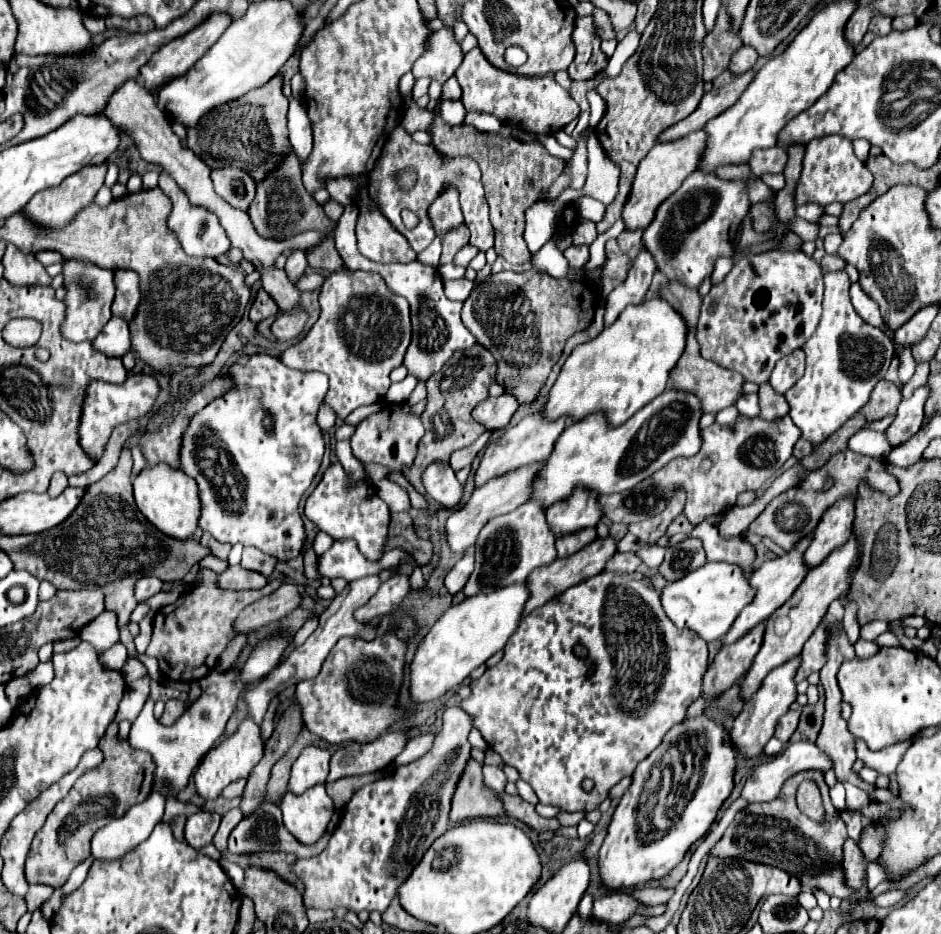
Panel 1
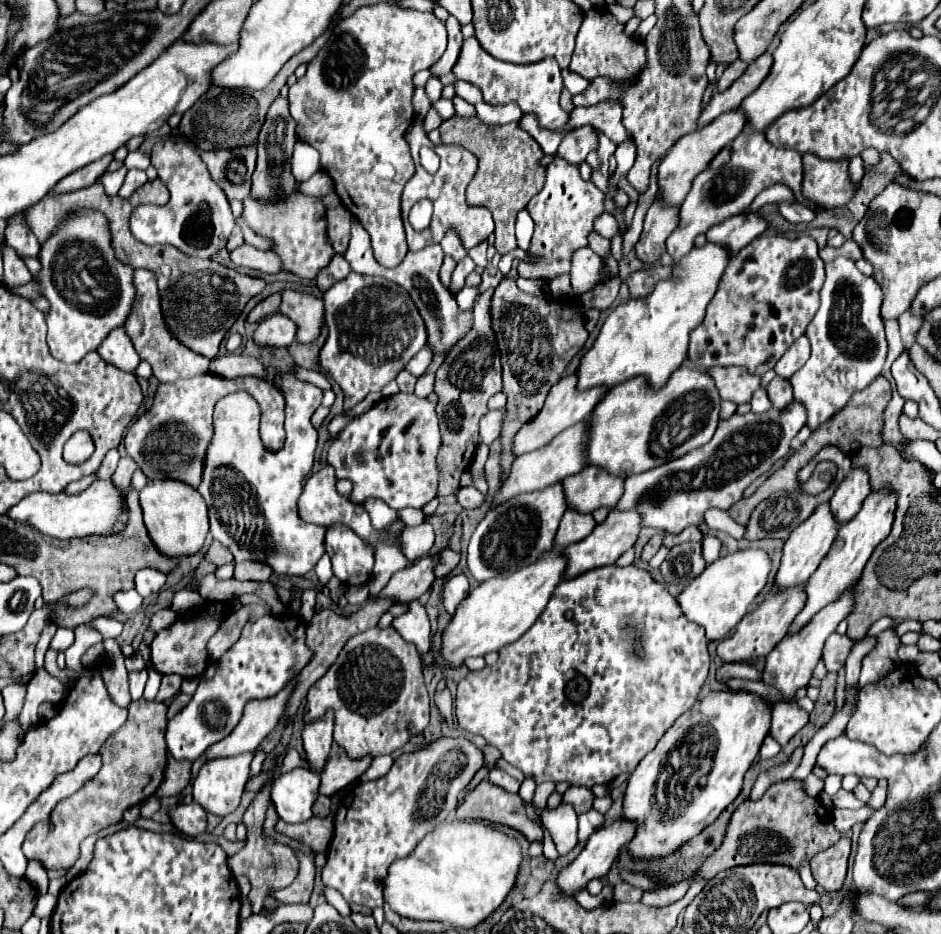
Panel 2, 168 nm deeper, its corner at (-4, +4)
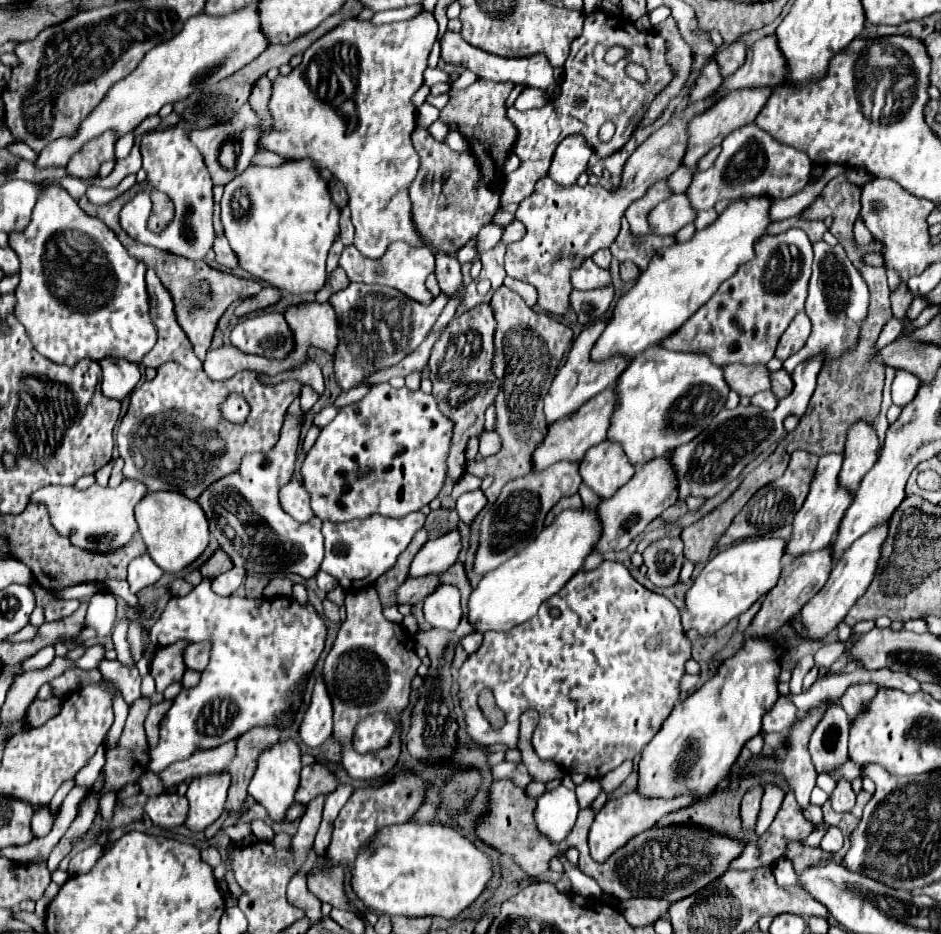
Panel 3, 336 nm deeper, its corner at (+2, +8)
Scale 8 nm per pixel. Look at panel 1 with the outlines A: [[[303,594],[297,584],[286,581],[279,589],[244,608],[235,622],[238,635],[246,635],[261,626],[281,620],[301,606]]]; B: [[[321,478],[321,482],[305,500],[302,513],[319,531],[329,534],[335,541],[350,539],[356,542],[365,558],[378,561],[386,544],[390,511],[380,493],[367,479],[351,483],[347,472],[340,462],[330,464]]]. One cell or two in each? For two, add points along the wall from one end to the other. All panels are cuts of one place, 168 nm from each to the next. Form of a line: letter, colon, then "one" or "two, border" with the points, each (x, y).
A: one
B: one

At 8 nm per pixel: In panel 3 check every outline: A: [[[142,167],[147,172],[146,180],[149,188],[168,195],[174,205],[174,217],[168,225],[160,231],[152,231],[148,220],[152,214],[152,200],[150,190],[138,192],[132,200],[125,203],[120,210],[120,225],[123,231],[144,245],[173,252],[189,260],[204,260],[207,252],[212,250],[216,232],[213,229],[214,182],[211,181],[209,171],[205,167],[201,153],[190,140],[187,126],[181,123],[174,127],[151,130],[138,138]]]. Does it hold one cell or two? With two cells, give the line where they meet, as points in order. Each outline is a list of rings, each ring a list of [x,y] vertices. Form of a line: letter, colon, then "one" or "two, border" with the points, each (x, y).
A: one

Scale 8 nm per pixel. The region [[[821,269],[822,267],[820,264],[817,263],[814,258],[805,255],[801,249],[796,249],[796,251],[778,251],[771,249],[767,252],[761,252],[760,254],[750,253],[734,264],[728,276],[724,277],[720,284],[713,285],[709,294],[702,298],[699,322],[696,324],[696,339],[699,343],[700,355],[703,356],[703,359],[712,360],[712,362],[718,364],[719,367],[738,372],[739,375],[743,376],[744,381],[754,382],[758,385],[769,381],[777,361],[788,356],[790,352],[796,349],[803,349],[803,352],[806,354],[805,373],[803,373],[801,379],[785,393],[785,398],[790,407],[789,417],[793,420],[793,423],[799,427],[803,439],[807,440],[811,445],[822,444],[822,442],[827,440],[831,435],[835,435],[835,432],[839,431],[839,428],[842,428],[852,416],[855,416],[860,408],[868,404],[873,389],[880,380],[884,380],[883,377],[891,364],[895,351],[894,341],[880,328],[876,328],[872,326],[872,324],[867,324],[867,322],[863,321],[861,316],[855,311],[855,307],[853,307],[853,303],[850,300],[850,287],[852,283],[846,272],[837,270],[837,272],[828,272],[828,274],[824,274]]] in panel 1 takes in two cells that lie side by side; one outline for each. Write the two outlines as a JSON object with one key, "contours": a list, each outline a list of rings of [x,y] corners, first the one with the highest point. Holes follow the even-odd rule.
{"contours":[[[[771,249],[743,257],[734,264],[728,276],[720,284],[713,285],[709,294],[702,298],[699,322],[696,324],[700,355],[719,367],[738,372],[744,381],[758,385],[768,382],[776,362],[790,352],[802,349],[819,325],[824,298],[824,273],[821,269],[820,264],[801,249]]],[[[828,272],[824,274],[824,298],[822,303],[822,316],[819,325],[811,338],[803,344],[806,354],[805,373],[800,380],[785,393],[789,403],[789,417],[802,432],[802,437],[811,445],[819,445],[827,440],[844,424],[859,412],[860,408],[868,404],[875,386],[884,380],[892,358],[894,357],[894,341],[880,328],[867,324],[855,311],[850,300],[850,279],[846,272]]]]}

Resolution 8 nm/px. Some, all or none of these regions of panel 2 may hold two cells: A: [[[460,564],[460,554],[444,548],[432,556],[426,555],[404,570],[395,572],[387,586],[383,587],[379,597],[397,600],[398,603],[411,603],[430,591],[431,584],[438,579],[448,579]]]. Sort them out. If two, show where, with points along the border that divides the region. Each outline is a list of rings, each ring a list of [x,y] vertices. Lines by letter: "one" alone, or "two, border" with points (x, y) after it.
A: two, border (440, 552), (438, 563), (433, 570), (436, 576)

